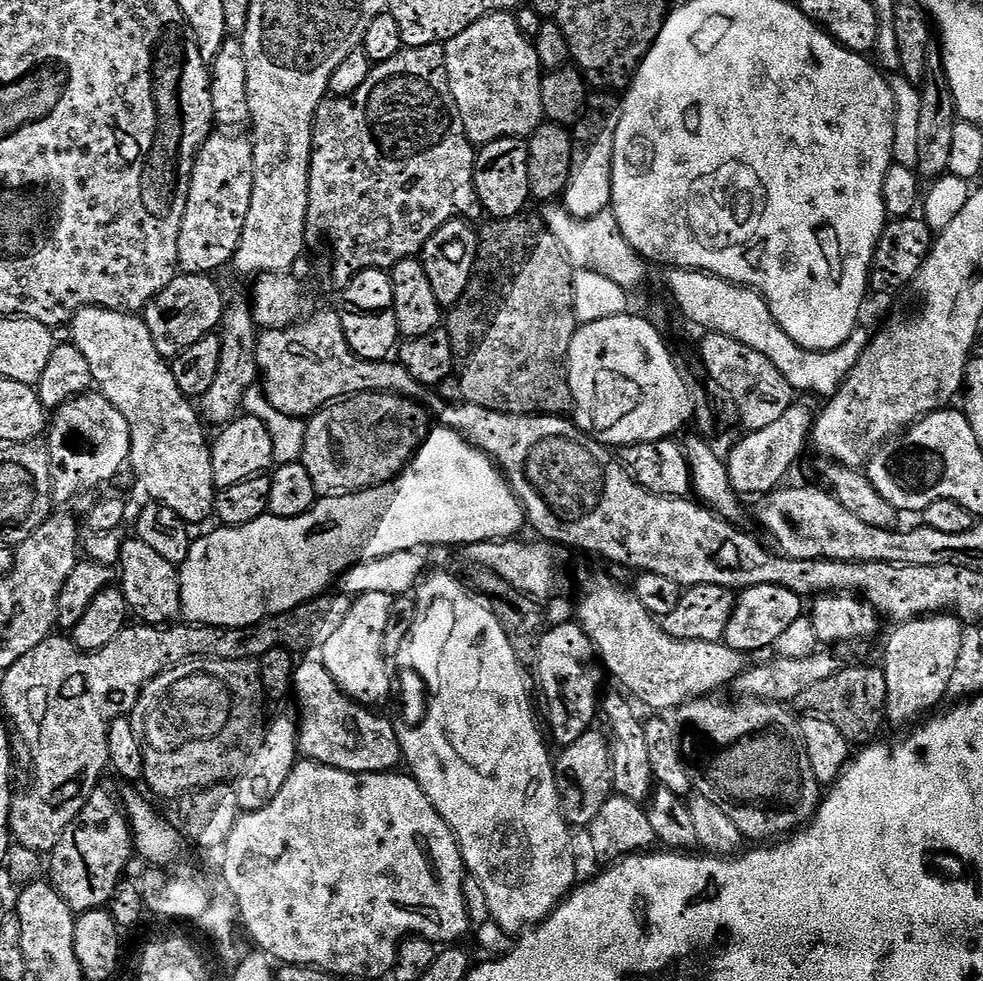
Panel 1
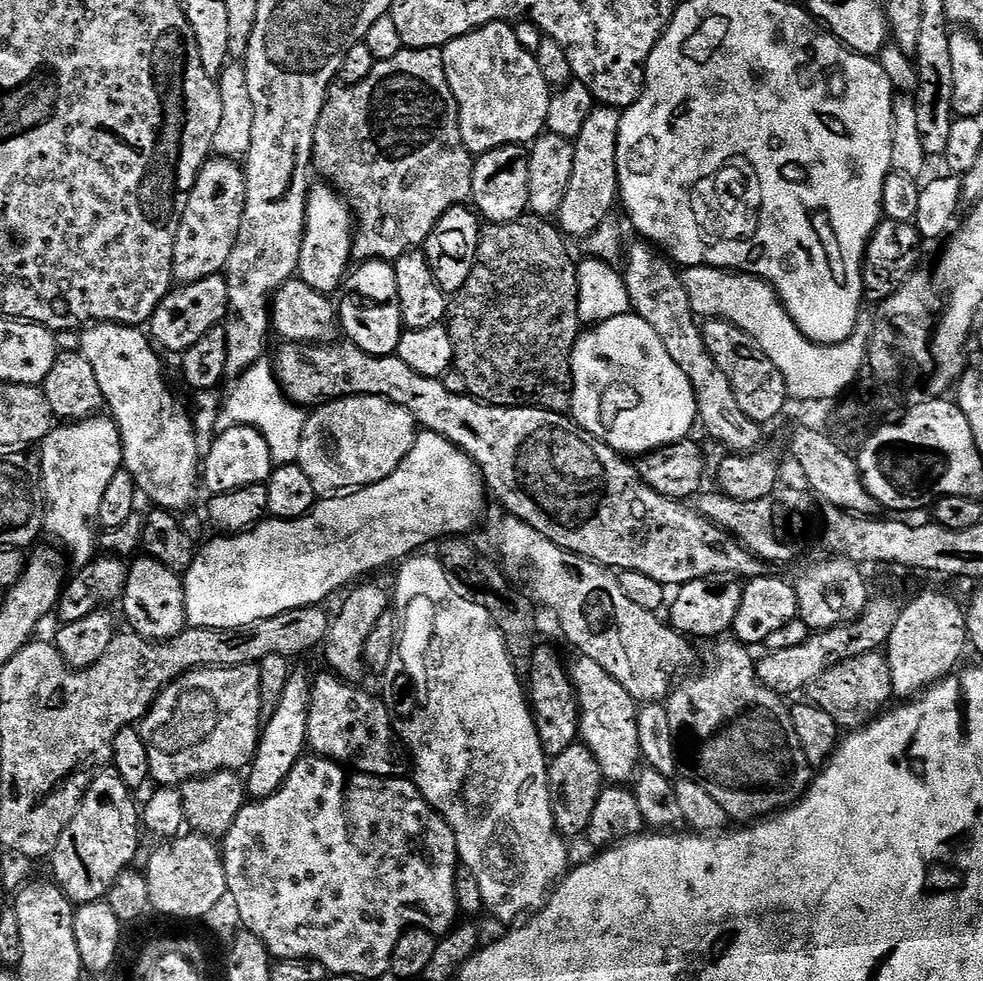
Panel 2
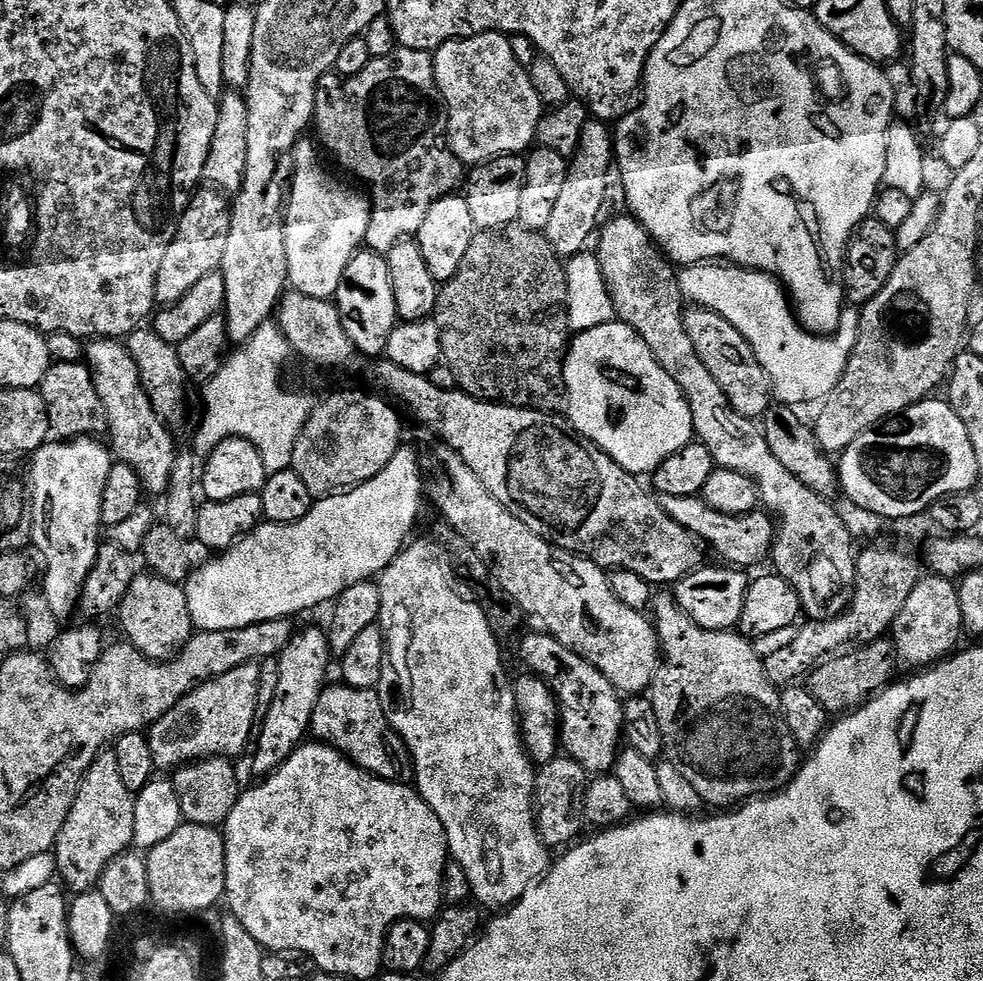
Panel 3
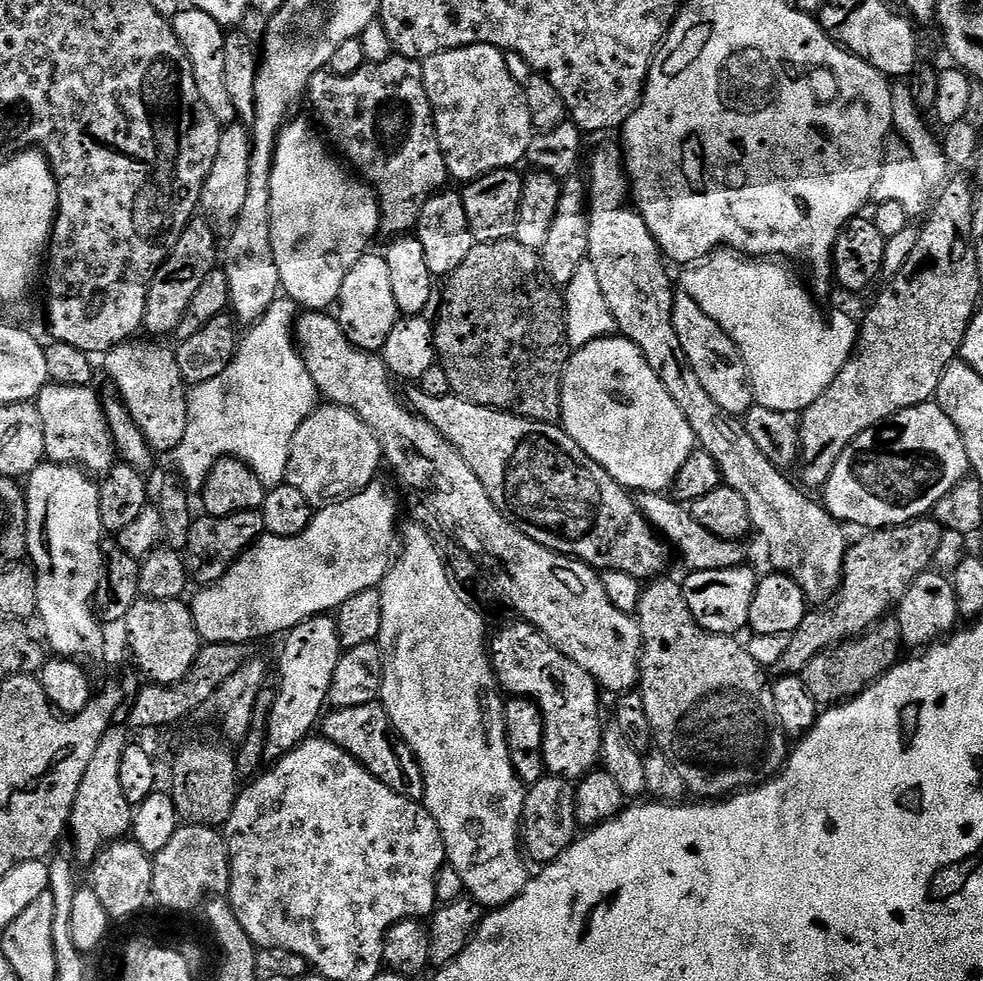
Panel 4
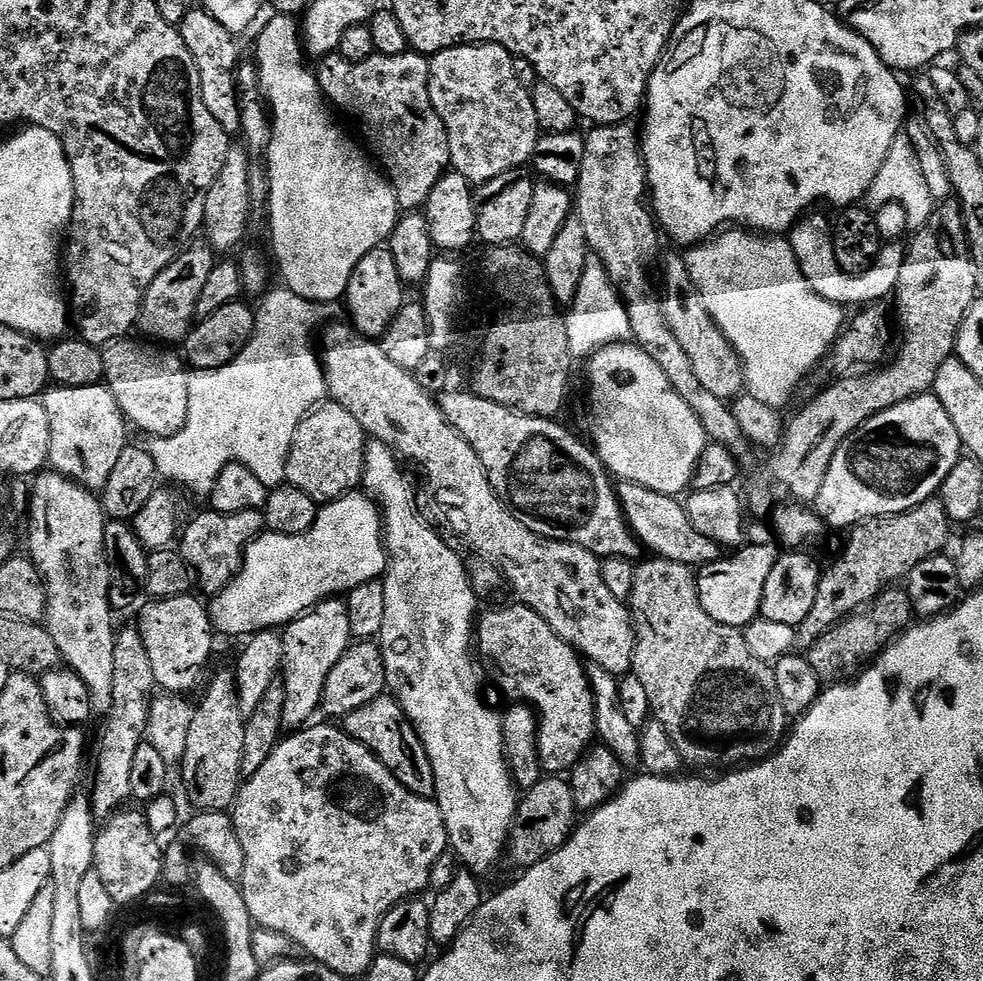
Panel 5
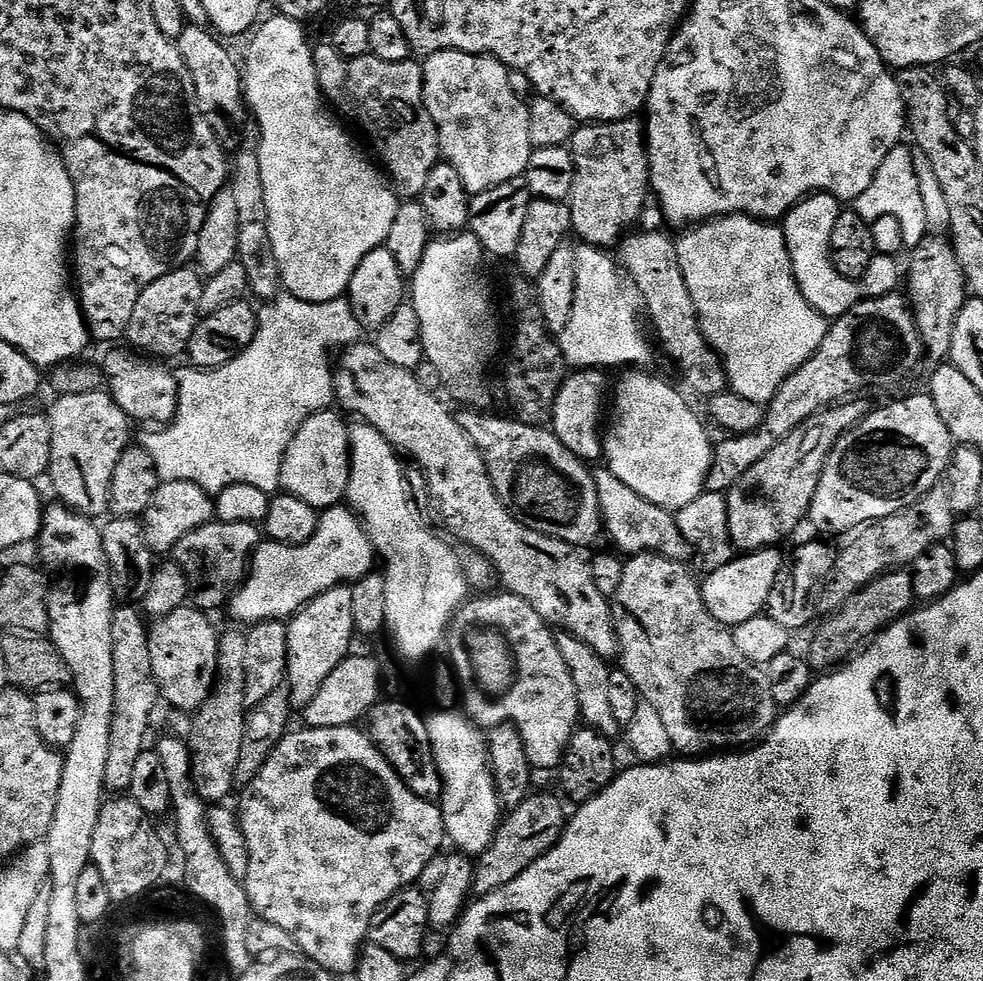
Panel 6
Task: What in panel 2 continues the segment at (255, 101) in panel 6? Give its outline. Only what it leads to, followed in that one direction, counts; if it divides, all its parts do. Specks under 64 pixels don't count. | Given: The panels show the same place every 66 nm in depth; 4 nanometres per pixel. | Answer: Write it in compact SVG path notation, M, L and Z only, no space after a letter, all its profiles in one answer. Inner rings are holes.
M320 182L307 194L304 218L304 241L300 250L299 279L314 290L332 294L339 289L352 260L354 213L336 190Z

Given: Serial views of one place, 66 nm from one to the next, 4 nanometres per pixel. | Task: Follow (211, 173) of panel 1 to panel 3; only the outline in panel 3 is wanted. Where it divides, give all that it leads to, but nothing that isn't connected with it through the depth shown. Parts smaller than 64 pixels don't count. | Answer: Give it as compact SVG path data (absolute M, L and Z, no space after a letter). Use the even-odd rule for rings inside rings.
M211 186L197 191L190 206L184 211L184 217L180 219L180 231L177 232L174 242L170 242L166 258L162 258L162 270L158 272L156 283L157 305L179 303L190 294L190 290L194 290L200 279L219 269L226 254L226 242L230 239L231 221L230 200L225 193Z

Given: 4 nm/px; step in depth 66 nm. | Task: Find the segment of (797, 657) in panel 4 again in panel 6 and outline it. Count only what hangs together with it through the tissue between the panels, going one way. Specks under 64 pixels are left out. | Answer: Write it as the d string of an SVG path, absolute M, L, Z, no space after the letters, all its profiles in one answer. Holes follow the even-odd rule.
M941 482L909 508L853 528L846 536L848 545L836 552L836 565L820 599L821 609L831 614L841 608L854 593L883 576L885 572L912 566L920 555L926 554L936 545L943 545L953 535L957 521L958 515L951 508L949 486Z

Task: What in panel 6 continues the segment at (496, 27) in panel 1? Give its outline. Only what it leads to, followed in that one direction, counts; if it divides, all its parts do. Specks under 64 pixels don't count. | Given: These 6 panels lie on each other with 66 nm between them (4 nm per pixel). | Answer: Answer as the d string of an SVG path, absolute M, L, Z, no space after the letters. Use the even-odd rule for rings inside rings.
M459 47L436 50L433 53L433 56L428 61L423 61L422 64L424 70L424 101L434 118L437 130L440 131L440 151L443 159L447 163L452 164L454 170L458 170L458 174L462 174L462 182L467 186L469 193L472 194L490 190L502 182L513 180L516 176L524 176L529 171L532 162L532 153L534 151L534 145L530 138L530 114L528 113L526 100L523 100L516 93L516 88L512 85L511 74L513 75L513 73L510 71L509 65L505 64L500 56L496 54L461 51Z

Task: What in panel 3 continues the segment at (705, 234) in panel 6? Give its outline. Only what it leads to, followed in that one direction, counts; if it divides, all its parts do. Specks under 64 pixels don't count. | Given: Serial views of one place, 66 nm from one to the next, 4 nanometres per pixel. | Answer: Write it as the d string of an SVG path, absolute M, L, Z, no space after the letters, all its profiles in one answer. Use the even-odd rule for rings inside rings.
M703 264L689 265L682 272L682 287L685 299L692 305L700 304L720 319L730 322L746 342L754 350L758 362L766 370L772 380L772 390L775 399L781 405L799 406L798 404L812 404L824 401L838 386L846 366L850 362L850 354L858 342L860 333L860 308L856 306L845 307L840 316L840 326L831 334L817 334L808 331L799 320L790 303L789 293L776 277L768 272L758 272L742 268L739 265L729 264Z

